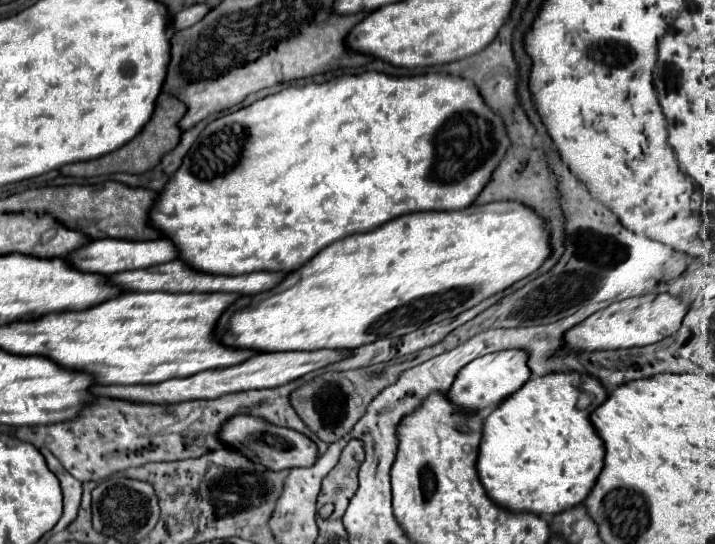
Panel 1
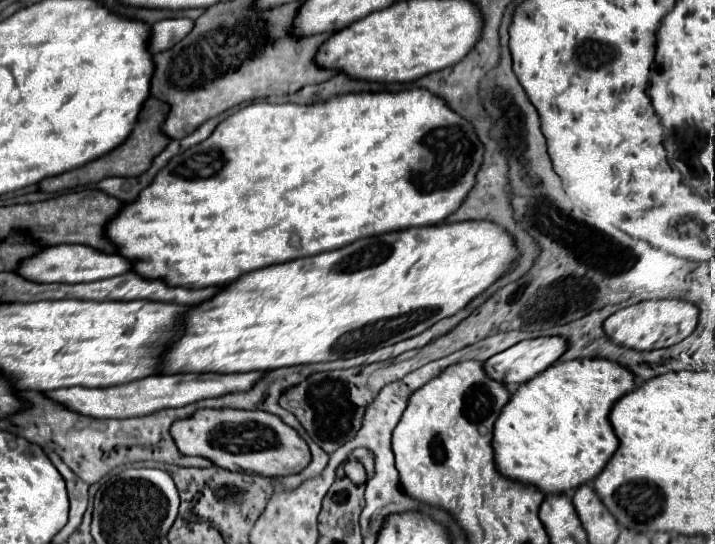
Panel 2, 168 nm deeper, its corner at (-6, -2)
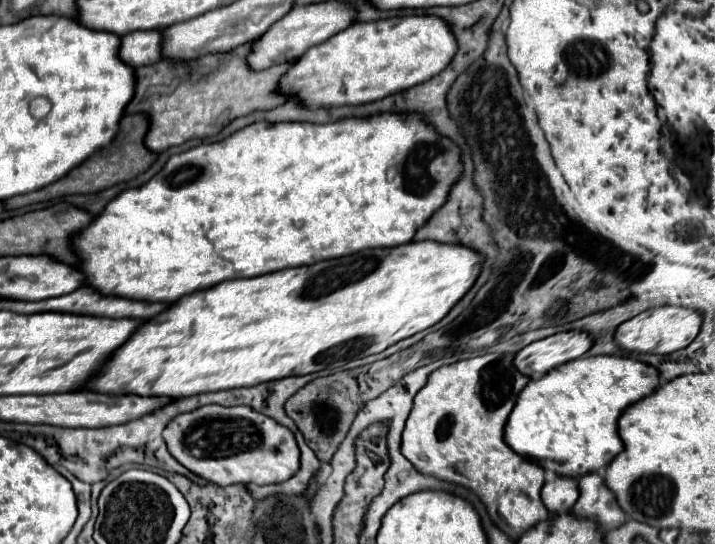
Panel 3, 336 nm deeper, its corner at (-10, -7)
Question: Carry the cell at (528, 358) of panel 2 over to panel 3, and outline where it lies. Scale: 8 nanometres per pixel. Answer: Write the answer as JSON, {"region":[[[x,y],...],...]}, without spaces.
{"region":[[[584,331],[556,333],[520,349],[514,357],[514,367],[522,375],[534,379],[546,375],[548,371],[552,371],[562,363],[582,357],[590,347],[592,347],[592,339]]]}

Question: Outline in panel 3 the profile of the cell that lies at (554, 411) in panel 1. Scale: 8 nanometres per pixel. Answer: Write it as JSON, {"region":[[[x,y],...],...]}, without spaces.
{"region":[[[606,355],[606,357],[580,357],[576,361],[568,361],[562,367],[548,371],[546,377],[532,379],[522,389],[516,407],[508,417],[504,429],[504,441],[506,445],[512,447],[514,453],[520,453],[524,459],[532,463],[540,463],[544,471],[552,471],[558,477],[582,477],[586,473],[598,473],[624,449],[624,443],[616,431],[616,421],[622,415],[622,411],[628,405],[650,395],[658,385],[660,385],[658,371],[630,357]]]}

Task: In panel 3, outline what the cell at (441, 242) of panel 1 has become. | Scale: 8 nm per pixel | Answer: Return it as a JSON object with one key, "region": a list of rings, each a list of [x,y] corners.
{"region":[[[406,243],[398,247],[384,247],[384,249],[364,249],[360,253],[348,255],[348,257],[338,257],[338,259],[328,259],[320,261],[314,265],[302,265],[294,269],[282,269],[274,273],[266,273],[260,277],[250,277],[250,279],[230,279],[222,281],[206,291],[196,291],[192,295],[186,295],[178,299],[170,309],[166,309],[162,315],[156,315],[148,319],[126,343],[126,347],[120,347],[112,359],[102,367],[102,375],[94,379],[92,391],[98,393],[136,393],[136,395],[168,395],[174,399],[198,395],[198,393],[208,393],[208,391],[222,391],[222,389],[234,389],[234,387],[252,387],[264,381],[274,381],[290,375],[308,375],[316,373],[322,369],[338,369],[346,361],[358,359],[358,357],[368,357],[372,353],[382,353],[390,345],[424,331],[432,325],[436,325],[440,319],[448,315],[448,311],[472,289],[476,283],[478,275],[482,269],[482,255],[478,251],[470,251],[470,247],[450,247],[450,243]]]}

